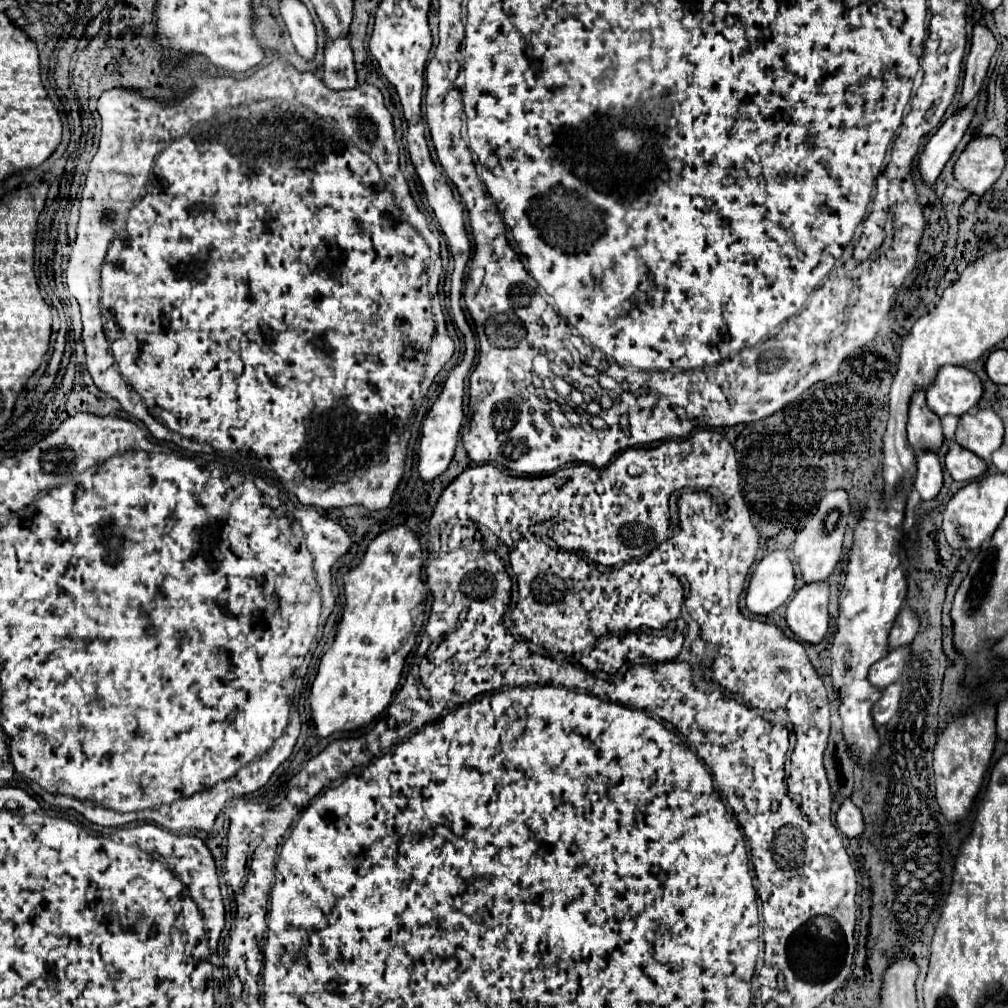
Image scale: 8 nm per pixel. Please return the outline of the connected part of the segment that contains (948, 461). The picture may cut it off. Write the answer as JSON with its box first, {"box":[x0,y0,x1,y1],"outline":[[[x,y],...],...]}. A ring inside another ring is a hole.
{"box":[945,443,987,481],"outline":[[[957,443],[951,445],[945,457],[945,467],[955,481],[973,481],[987,471],[987,465],[983,459],[979,459],[973,451],[963,449]]]}

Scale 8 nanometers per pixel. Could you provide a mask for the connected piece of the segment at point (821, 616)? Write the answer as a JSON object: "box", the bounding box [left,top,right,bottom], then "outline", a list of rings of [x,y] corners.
{"box":[785,583,829,645],"outline":[[[809,583],[797,591],[785,611],[785,623],[801,643],[817,645],[829,629],[829,585]]]}

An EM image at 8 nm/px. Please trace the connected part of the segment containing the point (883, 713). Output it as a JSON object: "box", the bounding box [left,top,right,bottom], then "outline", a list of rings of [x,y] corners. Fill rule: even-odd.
{"box":[871,683,901,725],"outline":[[[893,683],[891,687],[887,687],[881,695],[881,699],[873,705],[871,709],[871,715],[873,715],[873,721],[877,725],[885,725],[897,711],[899,707],[899,699],[901,699],[901,687],[899,683]]]}

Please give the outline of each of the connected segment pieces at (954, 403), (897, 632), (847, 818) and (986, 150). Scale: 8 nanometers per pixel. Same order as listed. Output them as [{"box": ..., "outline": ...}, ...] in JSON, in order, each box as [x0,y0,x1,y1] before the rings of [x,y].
[{"box":[927,365,983,417],"outline":[[[943,365],[943,367],[939,367],[935,381],[927,387],[927,405],[939,417],[943,417],[947,413],[963,415],[963,413],[977,407],[981,395],[983,395],[983,387],[981,387],[981,381],[975,373],[971,373],[965,367],[957,367],[957,365]]]},{"box":[889,607,919,649],"outline":[[[903,607],[889,633],[889,647],[895,649],[895,647],[909,645],[917,629],[919,629],[919,623],[915,623],[915,613],[911,609]]]},{"box":[837,799,865,837],"outline":[[[847,799],[839,811],[837,811],[837,825],[839,829],[847,835],[847,837],[859,837],[865,831],[863,825],[863,815],[861,811],[851,803],[851,799]]]},{"box":[953,137,1005,195],"outline":[[[975,137],[959,155],[953,175],[965,191],[985,195],[1003,173],[1003,167],[1005,157],[1001,143],[995,137]]]}]

